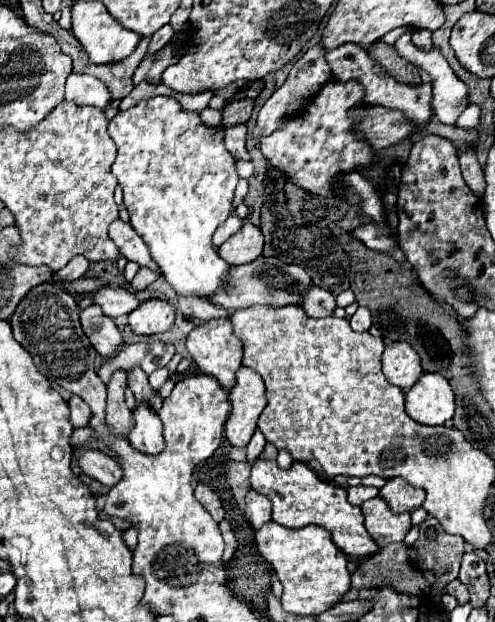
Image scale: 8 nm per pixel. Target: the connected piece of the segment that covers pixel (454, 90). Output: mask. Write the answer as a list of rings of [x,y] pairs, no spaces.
[[[405,33],[405,35],[395,43],[395,49],[397,49],[397,53],[399,53],[403,59],[411,61],[413,65],[417,65],[419,69],[423,69],[425,73],[431,75],[431,79],[433,79],[433,98],[431,102],[433,113],[435,113],[435,117],[437,117],[441,123],[445,123],[445,125],[455,125],[455,123],[457,123],[457,117],[459,117],[459,115],[463,113],[463,109],[467,107],[469,87],[453,73],[453,69],[449,67],[447,59],[441,55],[439,47],[433,45],[431,49],[421,49],[421,47],[417,47],[417,45],[411,41],[411,33]]]

